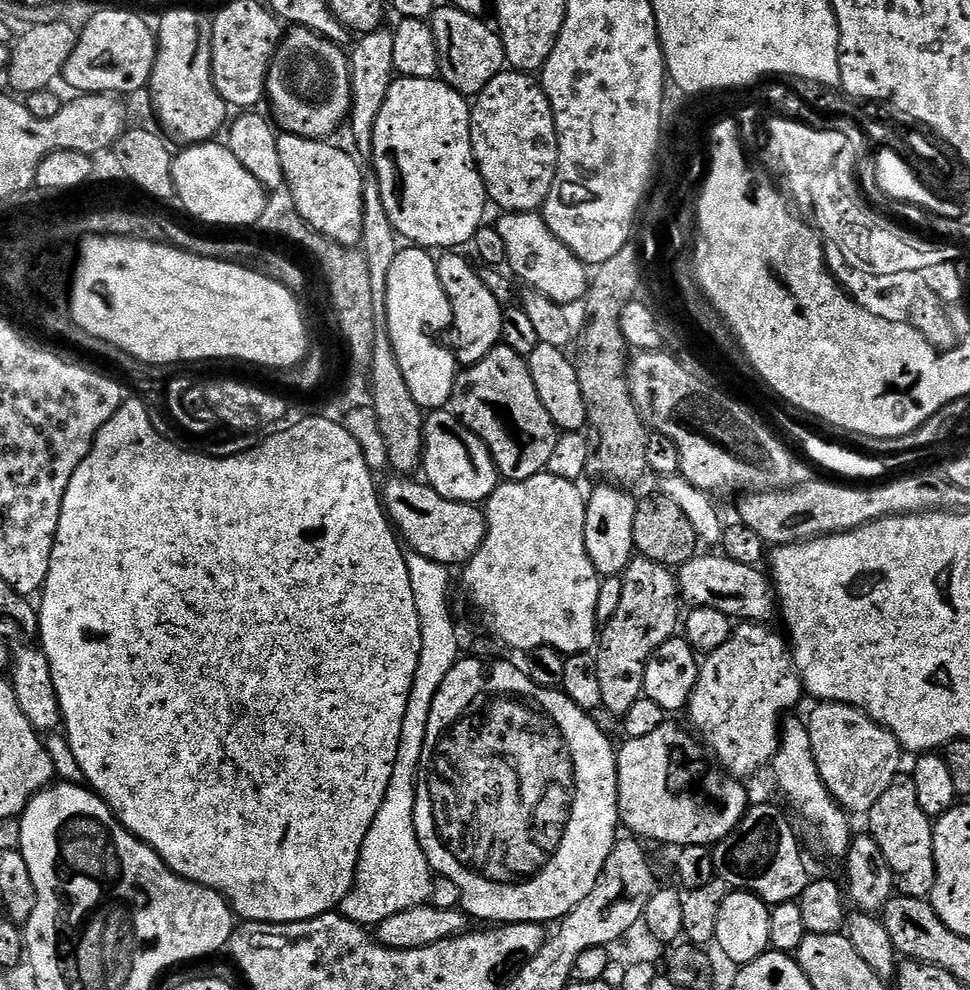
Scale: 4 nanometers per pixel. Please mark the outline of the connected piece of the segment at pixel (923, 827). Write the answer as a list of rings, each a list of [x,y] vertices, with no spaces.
[[[901,774],[874,802],[866,814],[867,831],[878,842],[890,870],[896,876],[897,889],[905,896],[914,898],[931,897],[936,885],[936,863],[934,862],[933,821],[918,806],[918,790],[914,790],[911,775]]]

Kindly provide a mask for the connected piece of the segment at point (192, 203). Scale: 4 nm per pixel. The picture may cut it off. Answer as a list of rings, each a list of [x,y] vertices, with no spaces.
[[[220,142],[194,144],[179,149],[172,158],[174,186],[180,204],[196,220],[204,224],[229,224],[232,228],[244,228],[256,224],[268,208],[269,193],[234,158],[231,150]]]

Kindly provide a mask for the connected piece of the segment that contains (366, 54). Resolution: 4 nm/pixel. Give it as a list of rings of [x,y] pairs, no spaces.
[[[381,28],[373,33],[361,35],[353,45],[349,55],[351,70],[352,108],[349,112],[348,126],[352,128],[355,151],[364,158],[373,152],[373,130],[378,113],[386,100],[386,94],[396,78],[393,70],[394,40],[389,29]]]

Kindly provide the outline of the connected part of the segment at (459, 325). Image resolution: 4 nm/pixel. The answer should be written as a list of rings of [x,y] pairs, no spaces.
[[[448,250],[437,259],[438,282],[442,282],[442,290],[446,290],[446,298],[450,302],[452,311],[451,331],[456,331],[456,344],[454,343],[454,355],[461,365],[467,366],[482,362],[490,350],[494,350],[501,343],[502,314],[504,308],[494,298],[490,286],[482,282],[479,271],[467,260],[460,256],[459,251]]]

